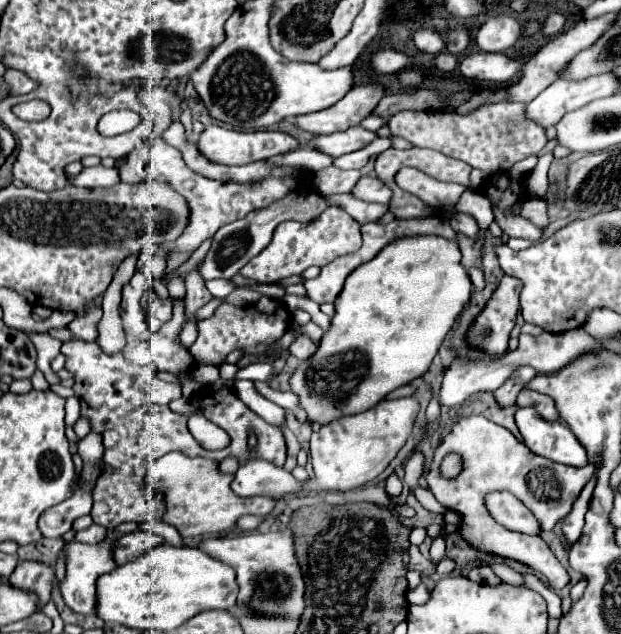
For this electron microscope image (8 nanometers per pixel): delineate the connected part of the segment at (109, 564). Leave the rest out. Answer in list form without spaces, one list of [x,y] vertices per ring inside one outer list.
[[[109,531],[109,537],[99,545],[85,545],[85,543],[73,543],[65,547],[65,559],[67,559],[67,575],[61,583],[61,595],[65,603],[81,615],[95,615],[97,607],[97,579],[109,571],[115,569],[115,561],[111,555],[111,543],[115,541],[115,533]]]

